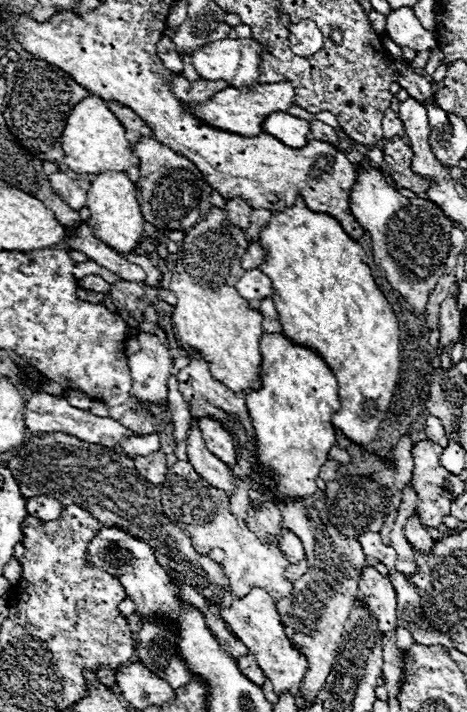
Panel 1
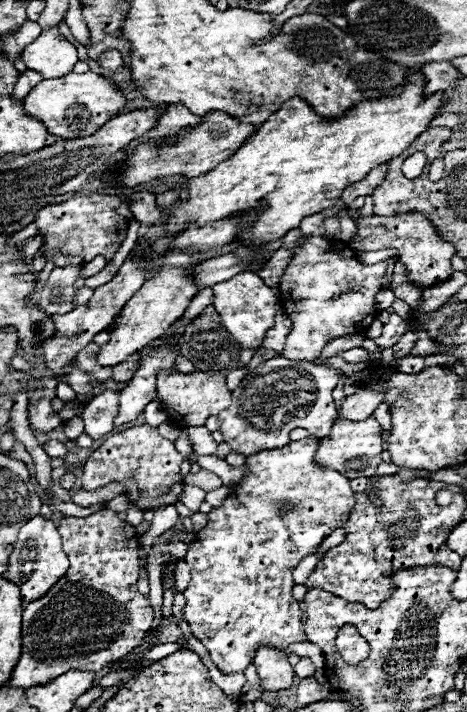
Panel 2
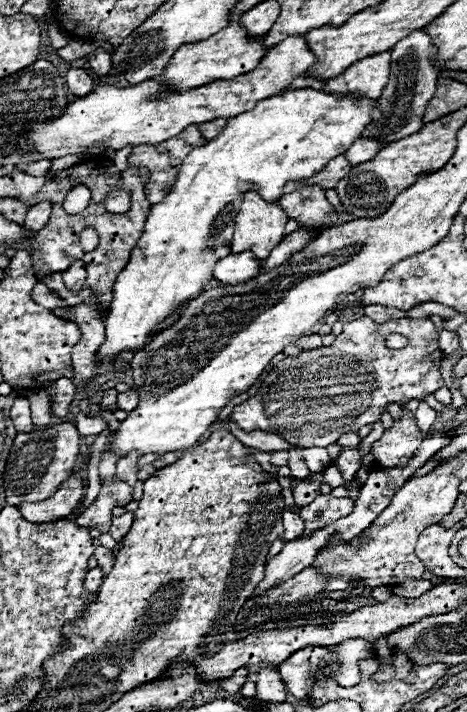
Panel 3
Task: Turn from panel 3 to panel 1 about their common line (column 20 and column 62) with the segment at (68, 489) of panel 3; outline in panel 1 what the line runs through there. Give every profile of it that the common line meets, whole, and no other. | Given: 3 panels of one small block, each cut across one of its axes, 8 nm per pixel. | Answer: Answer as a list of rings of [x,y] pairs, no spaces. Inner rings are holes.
[[[48,496],[26,498],[26,508],[28,508],[30,516],[36,516],[40,520],[58,520],[62,516],[62,512],[66,510],[66,506],[62,502],[48,498]]]

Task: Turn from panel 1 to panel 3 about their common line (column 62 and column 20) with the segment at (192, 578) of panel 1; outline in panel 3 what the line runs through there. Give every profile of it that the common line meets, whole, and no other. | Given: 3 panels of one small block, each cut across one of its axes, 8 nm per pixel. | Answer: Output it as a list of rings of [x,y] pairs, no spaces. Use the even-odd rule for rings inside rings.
[[[70,422],[52,428],[40,428],[30,434],[16,434],[4,472],[6,502],[20,506],[22,502],[40,502],[50,498],[58,490],[58,486],[72,474],[78,454],[80,436],[76,426]]]

